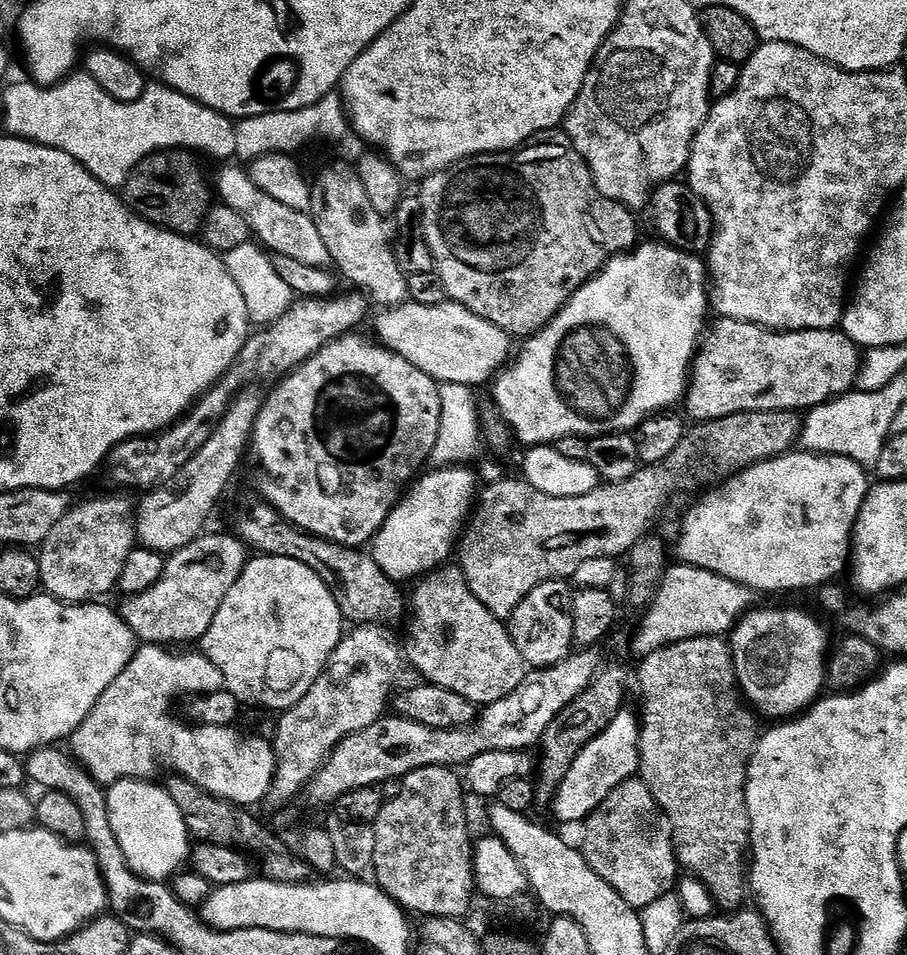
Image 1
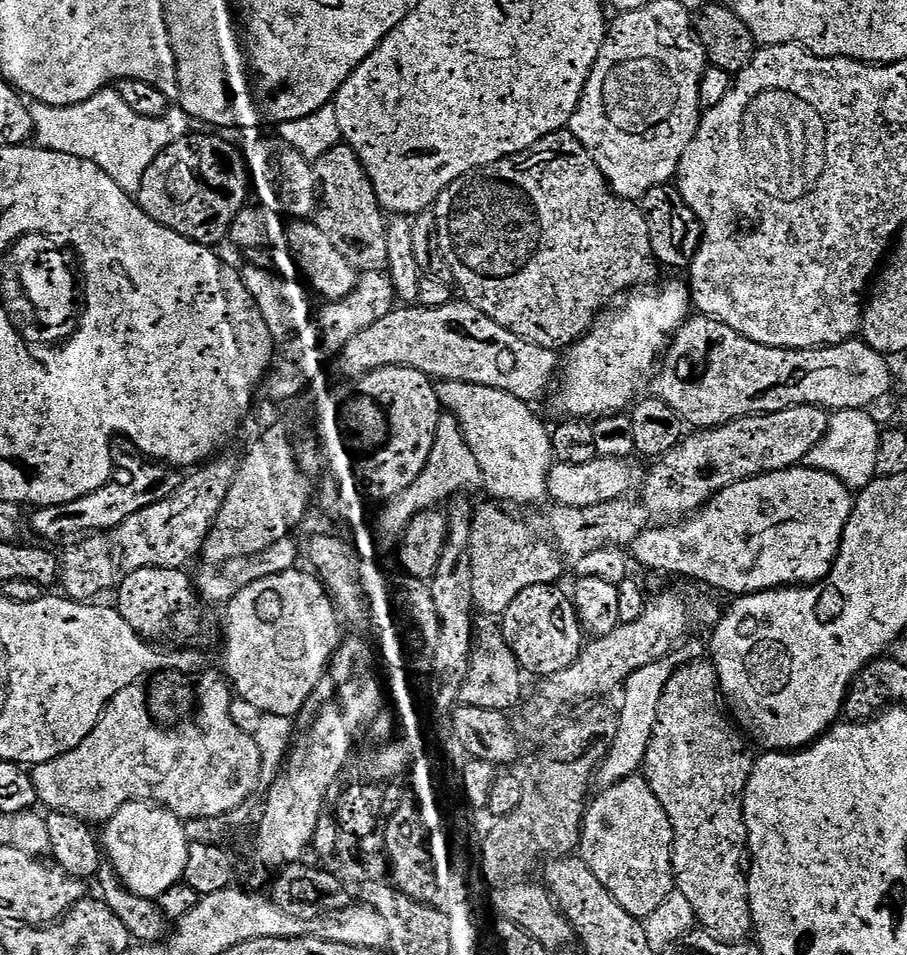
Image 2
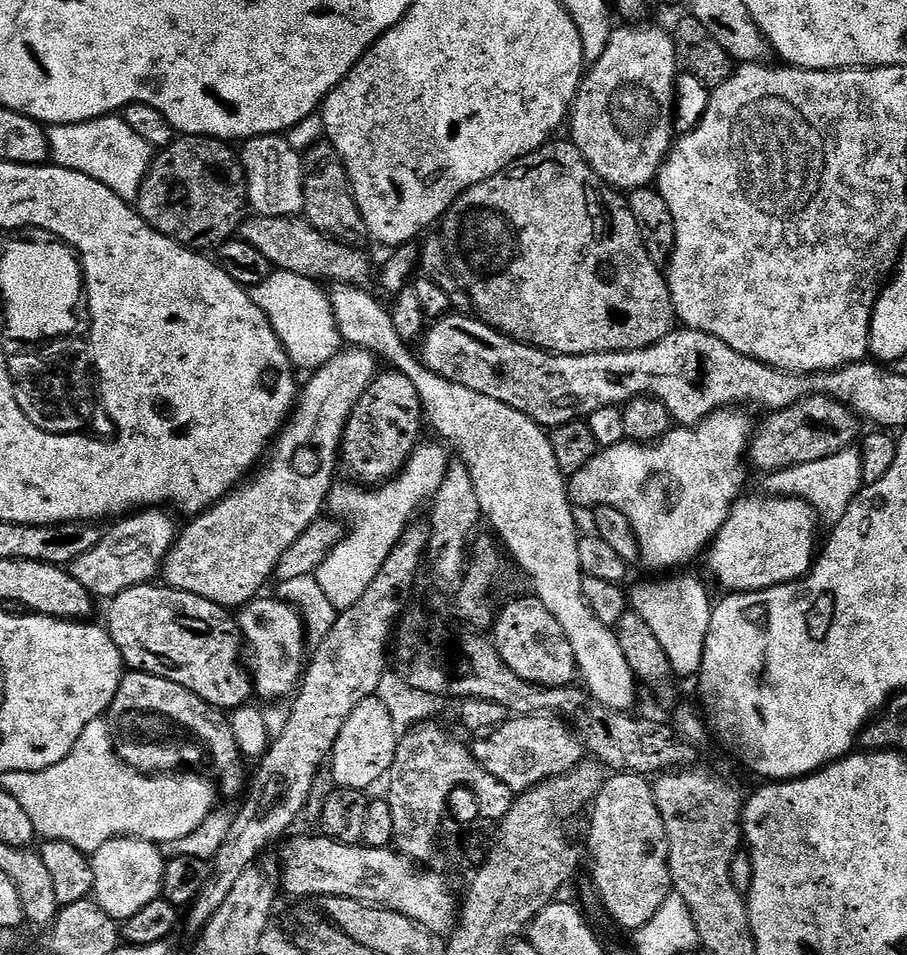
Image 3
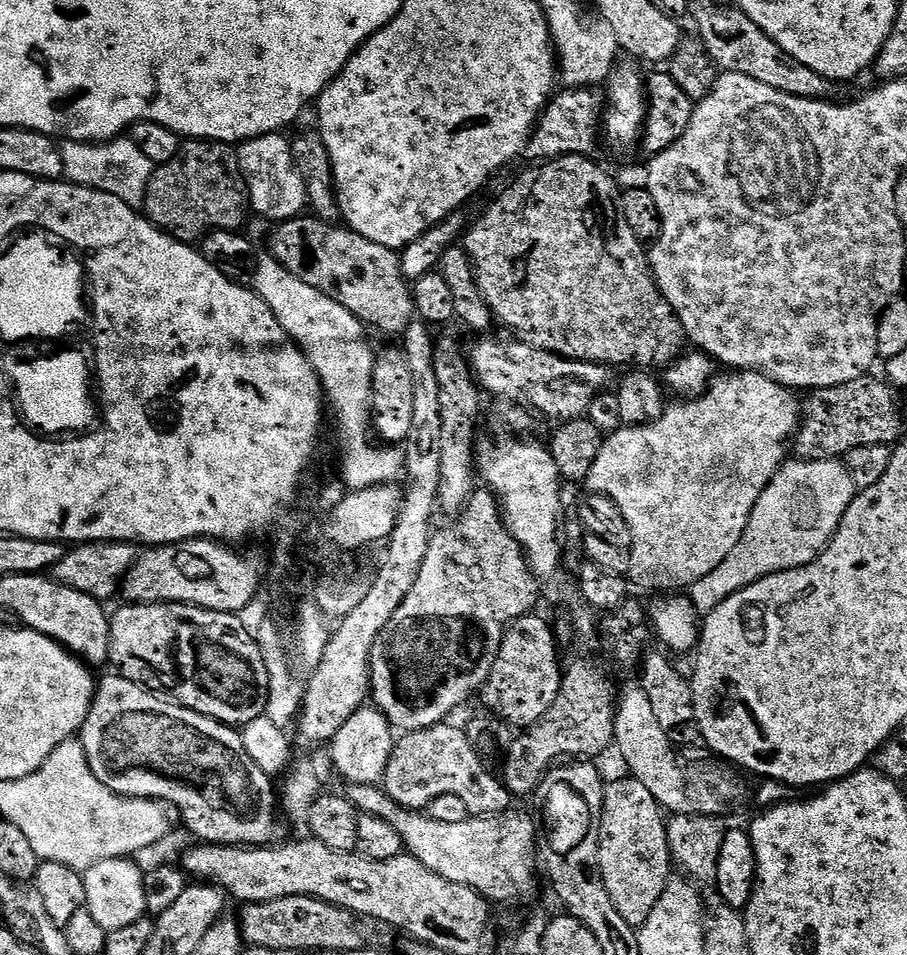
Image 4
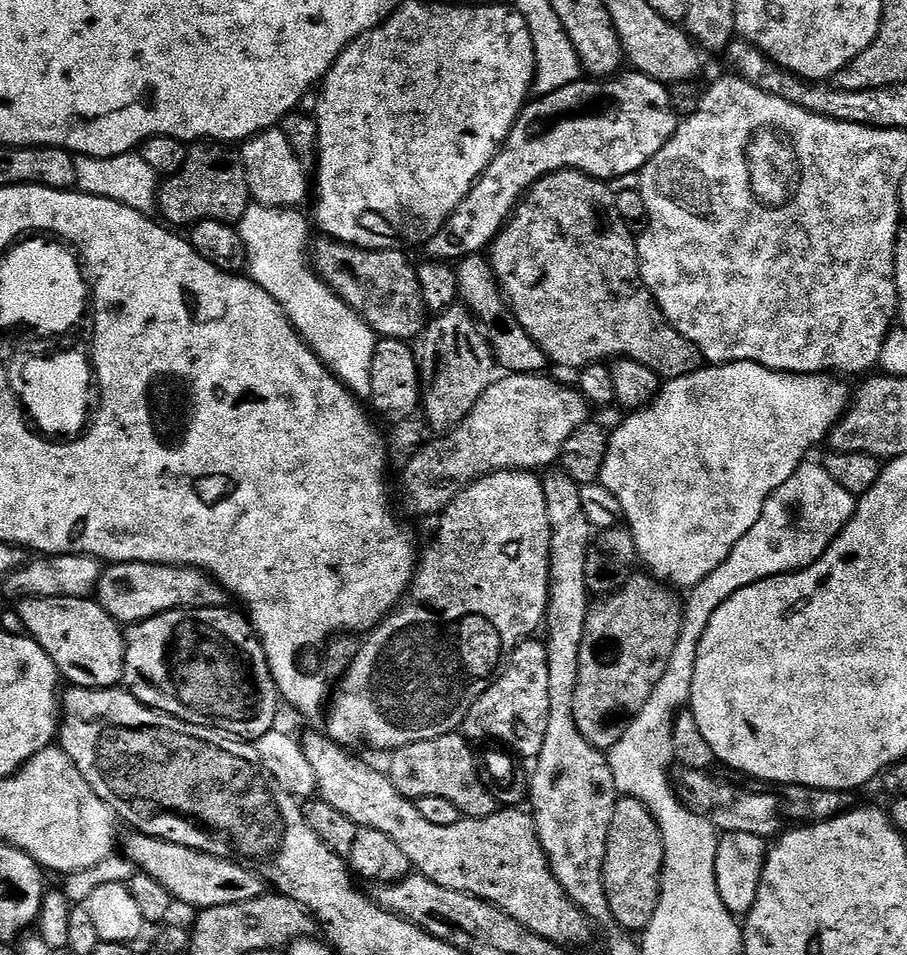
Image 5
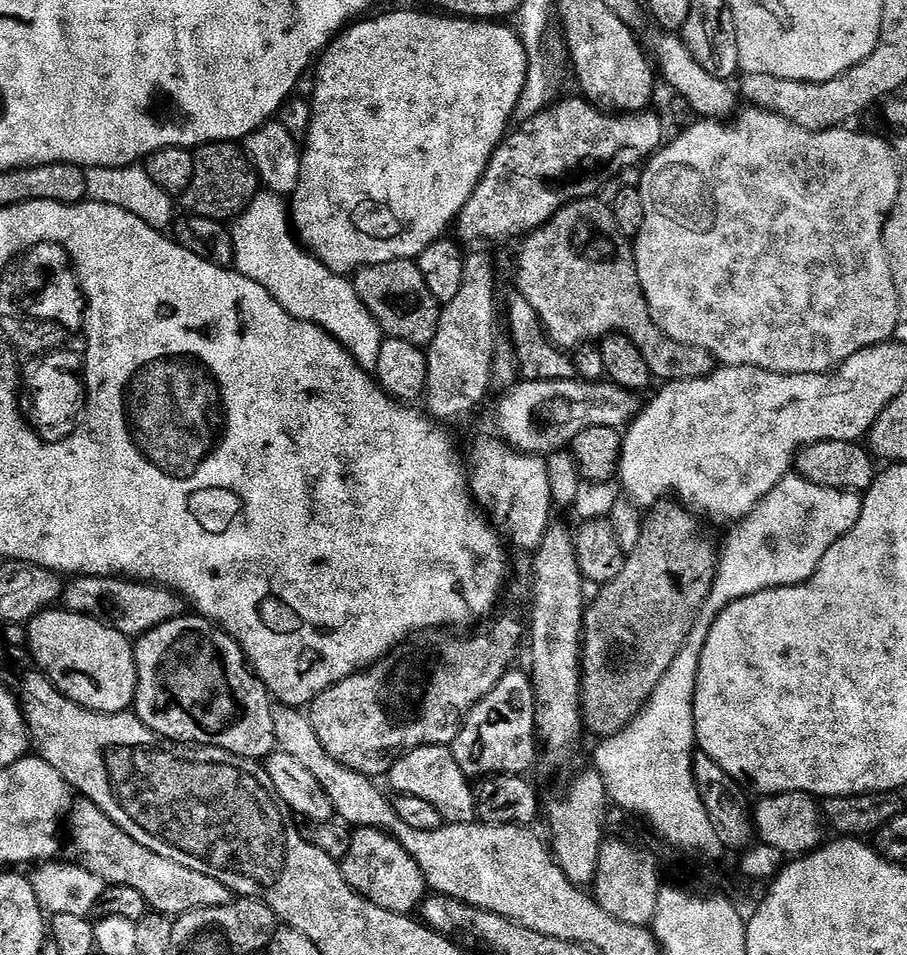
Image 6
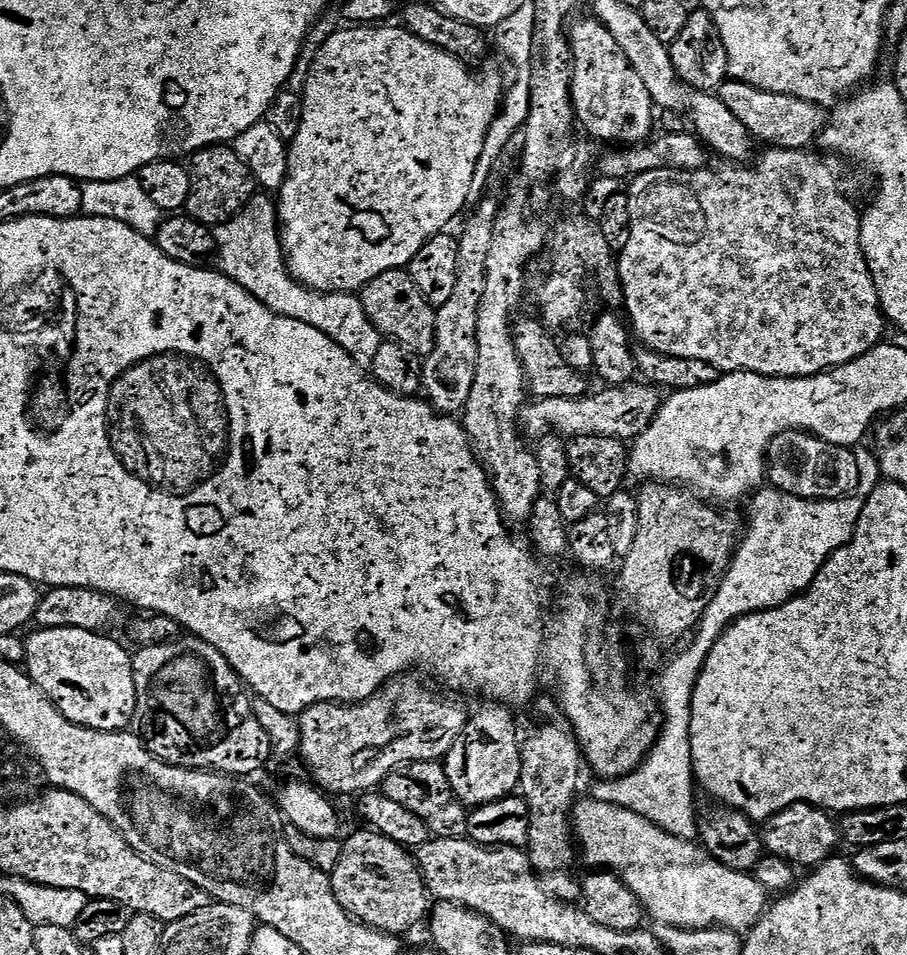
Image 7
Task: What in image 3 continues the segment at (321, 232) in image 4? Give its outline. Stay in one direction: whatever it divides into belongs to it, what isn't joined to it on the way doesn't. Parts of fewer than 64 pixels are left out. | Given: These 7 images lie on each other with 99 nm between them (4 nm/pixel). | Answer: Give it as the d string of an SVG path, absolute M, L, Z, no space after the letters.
M252 214L241 224L239 239L245 240L254 250L261 252L273 269L281 272L293 272L299 276L309 276L311 280L322 282L332 280L336 284L367 285L372 264L359 247L324 235L310 224L308 220L297 216L264 217Z

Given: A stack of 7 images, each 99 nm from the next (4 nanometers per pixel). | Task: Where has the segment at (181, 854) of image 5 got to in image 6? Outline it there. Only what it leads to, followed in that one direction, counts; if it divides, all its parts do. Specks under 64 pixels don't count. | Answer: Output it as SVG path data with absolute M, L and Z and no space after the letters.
M80 798L70 809L72 820L72 840L76 843L76 852L80 855L79 863L88 868L108 886L130 886L130 890L138 890L142 898L146 898L149 909L153 913L175 918L190 910L213 908L231 904L234 894L218 878L209 878L207 874L198 874L198 870L186 870L186 866L178 866L178 862L170 862L170 858L161 858L154 850L146 850L146 846L138 846L126 830L122 830L94 802Z

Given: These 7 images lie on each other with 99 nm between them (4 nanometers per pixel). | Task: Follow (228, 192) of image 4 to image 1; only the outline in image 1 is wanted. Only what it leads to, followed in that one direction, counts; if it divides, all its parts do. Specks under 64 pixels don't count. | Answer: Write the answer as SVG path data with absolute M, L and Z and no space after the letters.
M169 150L147 156L126 178L122 189L122 199L135 215L165 228L168 232L178 232L191 237L201 231L204 216L214 200L214 192L204 181L204 172L184 150Z

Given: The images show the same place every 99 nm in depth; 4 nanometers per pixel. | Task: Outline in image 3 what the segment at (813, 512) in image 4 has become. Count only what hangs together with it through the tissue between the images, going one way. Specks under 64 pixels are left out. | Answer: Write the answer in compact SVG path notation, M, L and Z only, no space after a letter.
M855 447L845 448L844 451L822 458L818 462L795 464L783 468L781 472L773 472L767 477L767 491L774 496L795 496L804 500L811 508L816 509L816 515L828 526L835 526L846 514L850 502L858 495L864 479L862 478L862 462L859 451Z

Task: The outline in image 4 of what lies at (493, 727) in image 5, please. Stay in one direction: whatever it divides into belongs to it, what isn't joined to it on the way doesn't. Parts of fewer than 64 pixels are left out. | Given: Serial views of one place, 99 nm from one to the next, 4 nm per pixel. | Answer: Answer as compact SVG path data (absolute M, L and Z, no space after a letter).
M536 615L523 616L508 625L493 674L482 689L484 704L492 711L489 713L499 714L516 730L533 728L546 714L546 710L554 706L554 698L558 698L560 693L562 648L553 625L548 625Z

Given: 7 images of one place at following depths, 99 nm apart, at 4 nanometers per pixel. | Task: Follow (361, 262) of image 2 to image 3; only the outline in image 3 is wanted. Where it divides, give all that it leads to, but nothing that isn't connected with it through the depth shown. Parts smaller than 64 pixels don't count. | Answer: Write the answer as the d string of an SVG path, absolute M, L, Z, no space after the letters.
M320 141L315 146L311 146L304 156L305 171L307 174L304 178L305 204L303 213L305 219L315 226L324 235L339 240L340 243L355 245L361 243L361 238L367 235L367 228L361 211L358 210L356 199L353 198L352 187L348 180L348 171L345 169L340 156L336 153L336 148L327 141Z

